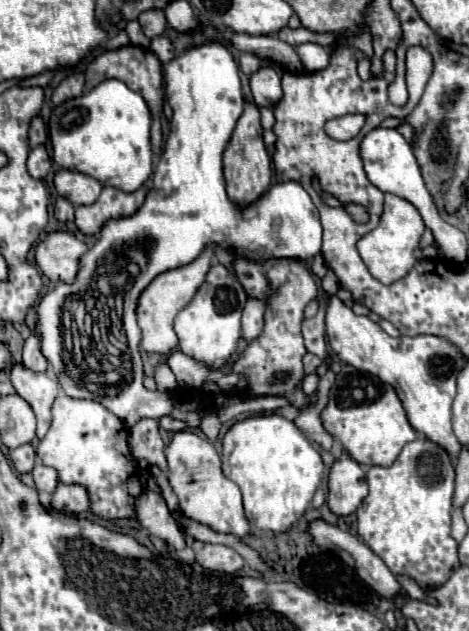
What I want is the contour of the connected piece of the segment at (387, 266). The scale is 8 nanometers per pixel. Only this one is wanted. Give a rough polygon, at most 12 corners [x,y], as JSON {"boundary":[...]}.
{"boundary":[[386,194],[380,224],[356,248],[382,284],[404,278],[426,228],[408,200]]}

